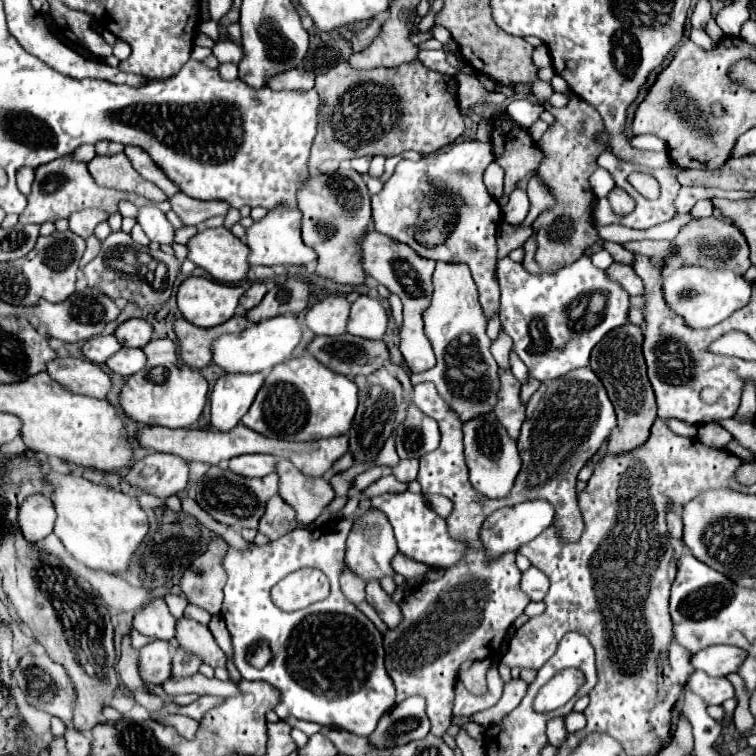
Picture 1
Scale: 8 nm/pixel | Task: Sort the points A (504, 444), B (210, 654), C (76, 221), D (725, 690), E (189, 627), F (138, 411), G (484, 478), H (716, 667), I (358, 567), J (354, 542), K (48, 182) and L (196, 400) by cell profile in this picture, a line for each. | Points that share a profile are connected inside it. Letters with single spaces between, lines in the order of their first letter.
A G
B E
C
D
F L
H
I J
K

